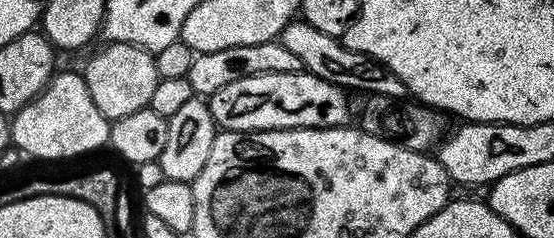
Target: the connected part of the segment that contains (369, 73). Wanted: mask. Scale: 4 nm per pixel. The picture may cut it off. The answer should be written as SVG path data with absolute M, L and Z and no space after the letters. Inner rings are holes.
M295 19L280 35L280 41L287 51L292 51L298 57L302 70L306 73L319 75L319 79L327 79L327 83L340 85L346 91L362 89L362 94L385 93L388 97L398 99L406 96L407 90L403 82L385 65L375 59L363 55L359 51L351 51L338 38L323 35L316 27L311 27L303 19Z

